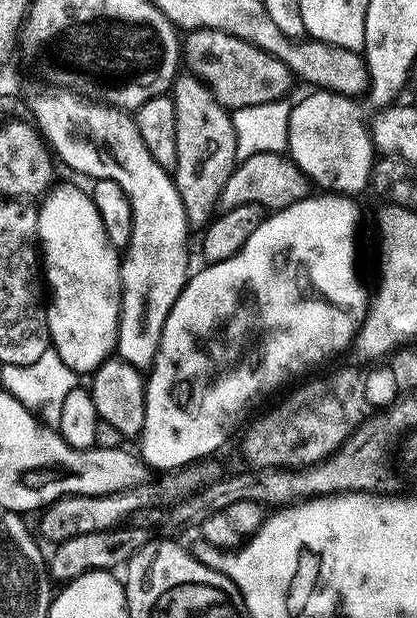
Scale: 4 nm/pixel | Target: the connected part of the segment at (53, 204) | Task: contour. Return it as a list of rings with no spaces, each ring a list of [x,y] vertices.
[[[55,183],[45,196],[41,197],[38,218],[37,243],[40,245],[40,260],[44,265],[44,280],[48,285],[46,321],[50,331],[52,351],[60,354],[64,362],[74,372],[92,374],[107,360],[106,352],[106,299],[110,292],[122,291],[122,277],[116,274],[119,249],[108,238],[104,222],[100,222],[100,210],[96,210],[93,195],[74,184]]]

